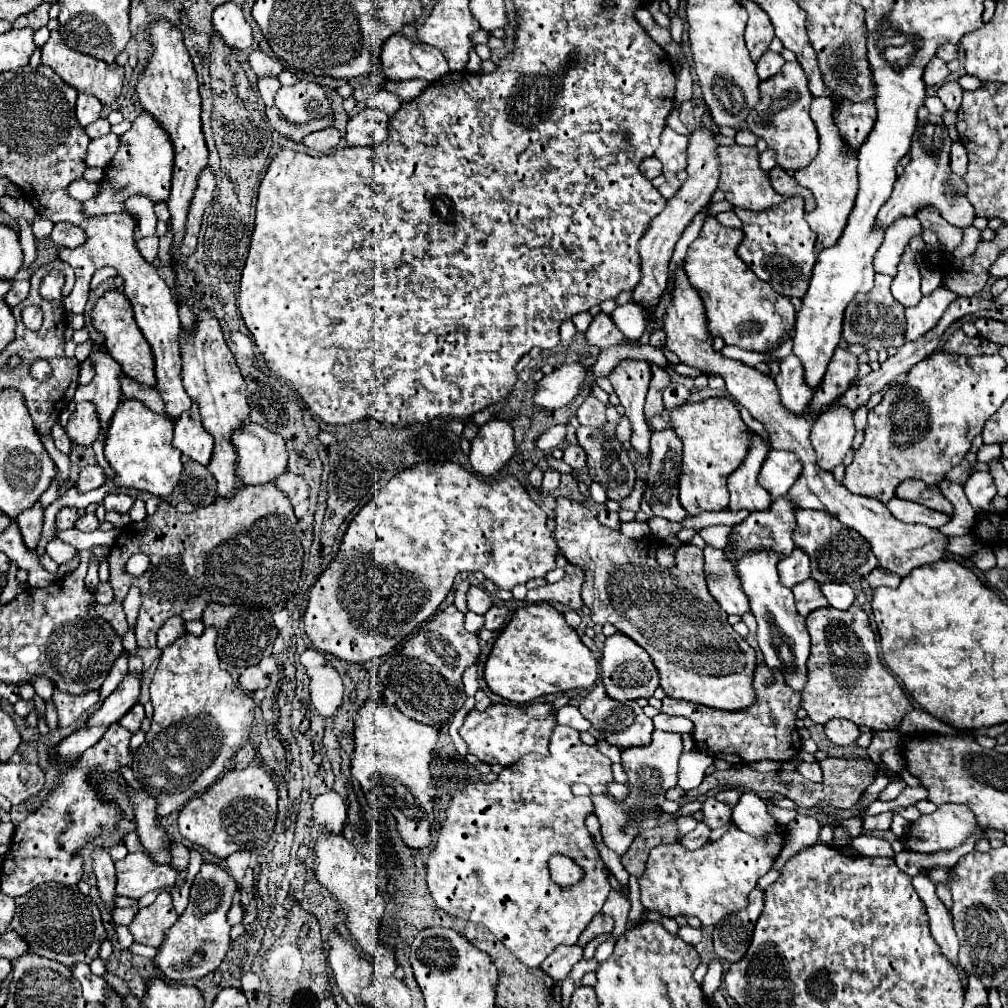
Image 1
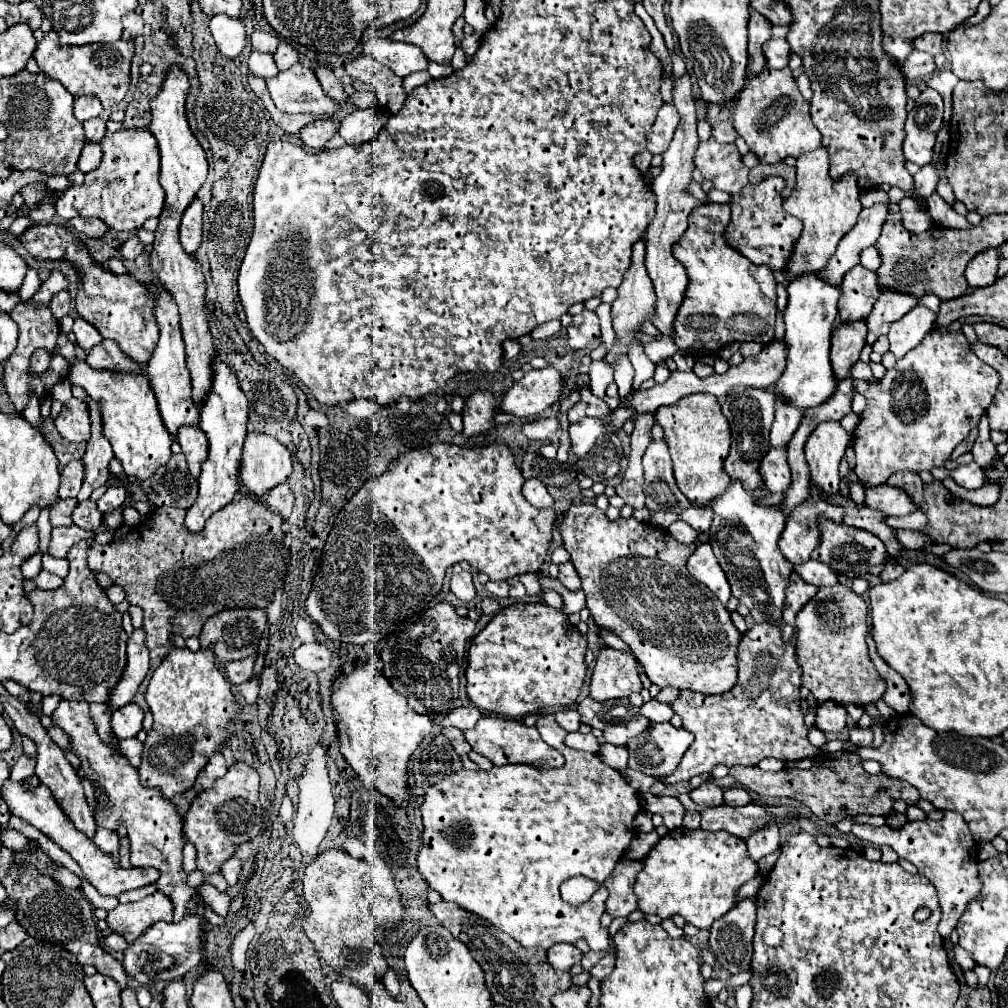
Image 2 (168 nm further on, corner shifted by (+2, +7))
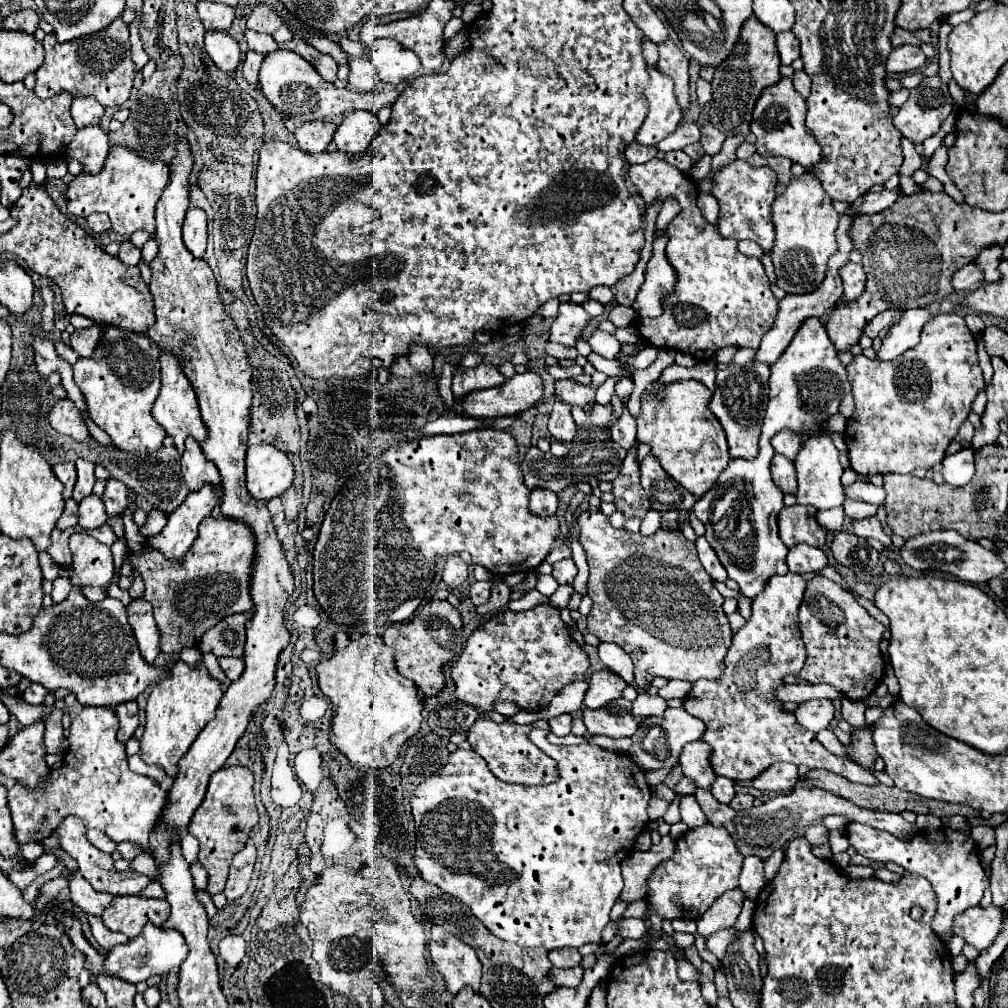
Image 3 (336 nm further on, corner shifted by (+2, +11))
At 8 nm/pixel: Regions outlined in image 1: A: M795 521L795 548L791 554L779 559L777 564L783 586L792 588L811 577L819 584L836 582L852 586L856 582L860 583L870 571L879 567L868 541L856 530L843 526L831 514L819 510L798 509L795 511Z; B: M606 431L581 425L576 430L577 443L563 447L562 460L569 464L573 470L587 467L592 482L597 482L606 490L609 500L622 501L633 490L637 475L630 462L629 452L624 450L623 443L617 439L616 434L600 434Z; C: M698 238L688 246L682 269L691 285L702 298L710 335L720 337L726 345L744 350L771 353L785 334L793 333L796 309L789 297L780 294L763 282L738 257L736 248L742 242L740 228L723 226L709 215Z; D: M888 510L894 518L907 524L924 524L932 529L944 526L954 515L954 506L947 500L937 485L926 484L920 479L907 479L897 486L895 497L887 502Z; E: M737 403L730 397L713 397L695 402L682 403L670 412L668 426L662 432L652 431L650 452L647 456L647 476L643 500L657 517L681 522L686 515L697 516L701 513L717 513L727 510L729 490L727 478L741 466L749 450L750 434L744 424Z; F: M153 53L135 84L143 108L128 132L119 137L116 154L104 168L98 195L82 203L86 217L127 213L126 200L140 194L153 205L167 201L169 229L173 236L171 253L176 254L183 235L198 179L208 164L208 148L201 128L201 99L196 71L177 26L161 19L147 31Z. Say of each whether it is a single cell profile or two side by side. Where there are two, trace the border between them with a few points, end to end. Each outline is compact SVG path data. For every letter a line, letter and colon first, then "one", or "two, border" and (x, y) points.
A: two, border (795, 547), (800, 548), (806, 554), (810, 564), (811, 576)
B: two, border (577, 442), (586, 453), (587, 466)
C: one
D: two, border (895, 497), (921, 503), (950, 517)
E: two, border (668, 424), (681, 443), (682, 453), (678, 478), (678, 498), (679, 503), (687, 514)
F: two, border (143, 111), (166, 132), (173, 148), (173, 165), (167, 200)

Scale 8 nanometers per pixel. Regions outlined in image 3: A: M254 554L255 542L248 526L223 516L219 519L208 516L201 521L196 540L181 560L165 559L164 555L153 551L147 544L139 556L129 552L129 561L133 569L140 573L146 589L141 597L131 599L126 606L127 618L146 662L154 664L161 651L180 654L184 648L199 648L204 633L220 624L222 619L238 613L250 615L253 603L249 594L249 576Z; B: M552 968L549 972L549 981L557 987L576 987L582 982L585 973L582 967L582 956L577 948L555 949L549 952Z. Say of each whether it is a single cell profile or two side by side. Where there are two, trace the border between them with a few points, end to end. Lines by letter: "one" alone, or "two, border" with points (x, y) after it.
A: two, border (143, 594), (152, 607), (154, 622), (159, 630), (158, 646), (161, 650)
B: two, border (580, 964), (573, 967), (552, 966)

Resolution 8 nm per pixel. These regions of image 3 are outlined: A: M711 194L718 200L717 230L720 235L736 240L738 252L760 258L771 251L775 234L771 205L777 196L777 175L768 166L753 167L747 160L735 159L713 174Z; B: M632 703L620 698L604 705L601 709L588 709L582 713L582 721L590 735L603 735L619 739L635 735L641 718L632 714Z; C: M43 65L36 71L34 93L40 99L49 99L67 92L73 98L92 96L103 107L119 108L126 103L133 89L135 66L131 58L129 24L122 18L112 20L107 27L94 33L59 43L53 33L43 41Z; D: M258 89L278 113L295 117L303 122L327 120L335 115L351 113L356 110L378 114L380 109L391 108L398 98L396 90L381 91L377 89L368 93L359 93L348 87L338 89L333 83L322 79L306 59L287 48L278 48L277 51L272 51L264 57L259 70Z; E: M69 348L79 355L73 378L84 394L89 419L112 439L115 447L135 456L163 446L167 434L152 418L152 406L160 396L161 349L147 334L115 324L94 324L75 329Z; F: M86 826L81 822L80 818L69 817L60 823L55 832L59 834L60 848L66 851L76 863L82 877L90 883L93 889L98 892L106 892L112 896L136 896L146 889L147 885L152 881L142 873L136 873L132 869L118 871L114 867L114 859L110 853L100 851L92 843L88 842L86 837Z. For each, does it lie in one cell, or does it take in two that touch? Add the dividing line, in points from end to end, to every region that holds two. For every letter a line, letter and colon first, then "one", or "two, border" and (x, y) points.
A: two, border (736, 241), (751, 239), (764, 250)
B: one
C: one
D: one
E: two, border (100, 325), (102, 332), (91, 354), (79, 358)
F: one

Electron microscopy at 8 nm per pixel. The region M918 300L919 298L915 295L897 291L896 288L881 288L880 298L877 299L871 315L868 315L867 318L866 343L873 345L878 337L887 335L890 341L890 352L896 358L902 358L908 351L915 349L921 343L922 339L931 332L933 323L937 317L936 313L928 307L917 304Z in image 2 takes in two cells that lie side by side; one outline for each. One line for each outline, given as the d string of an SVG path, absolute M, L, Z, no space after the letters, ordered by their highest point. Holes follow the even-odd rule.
M881 288L880 298L877 299L871 315L867 318L866 343L873 343L880 336L885 336L889 332L891 323L904 317L908 311L918 303L919 298L910 293L897 291L896 288Z
M916 304L904 317L891 323L887 333L890 352L896 358L902 358L908 351L915 349L933 329L936 317L936 313L928 307Z

